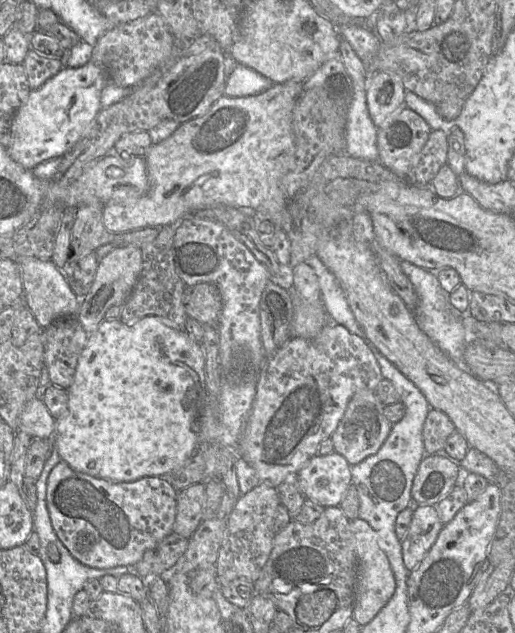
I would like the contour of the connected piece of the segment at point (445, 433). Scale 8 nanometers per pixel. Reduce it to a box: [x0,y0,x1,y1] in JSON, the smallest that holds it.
[423,408,456,454]

